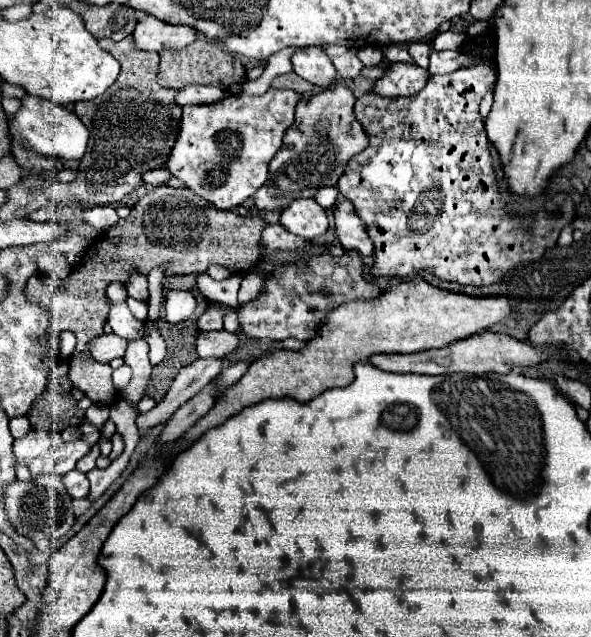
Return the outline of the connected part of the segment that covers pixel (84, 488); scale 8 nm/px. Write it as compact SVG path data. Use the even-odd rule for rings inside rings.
M74 469L74 471L66 473L62 477L62 481L64 481L64 487L66 487L66 491L68 491L68 495L72 499L84 499L84 497L88 497L90 485L88 485L88 479L86 479L84 473L80 473L80 471Z

